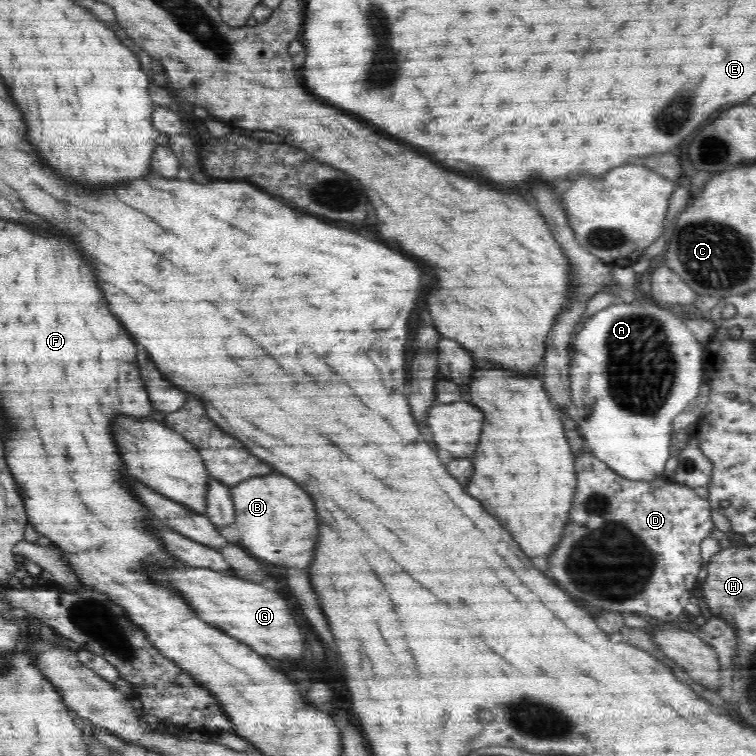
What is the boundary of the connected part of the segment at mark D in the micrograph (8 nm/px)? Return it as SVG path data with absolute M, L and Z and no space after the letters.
M586 450L580 457L574 458L575 472L575 496L571 499L570 511L567 512L568 526L564 530L564 538L560 542L560 546L556 548L556 552L550 556L550 572L552 576L560 582L558 586L562 586L568 594L574 594L576 600L582 600L590 606L596 606L606 613L617 612L623 615L629 613L646 614L652 618L658 618L662 622L677 622L682 618L689 616L691 612L690 597L695 595L698 588L696 584L696 576L702 570L702 556L700 555L700 542L706 537L710 537L714 530L714 522L712 521L712 508L707 499L701 498L688 486L684 486L678 482L670 481L666 476L661 475L654 478L652 482L646 482L640 479L628 479L624 475L620 475L617 471L612 470L605 462Z

